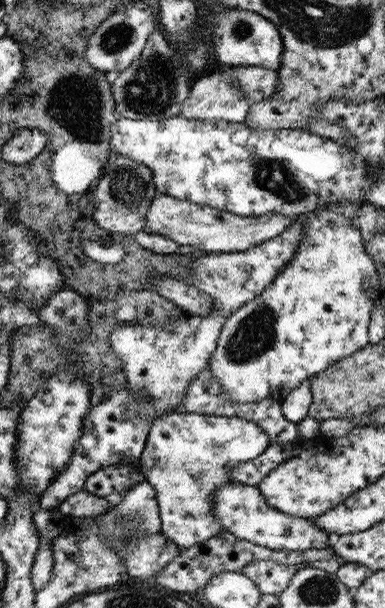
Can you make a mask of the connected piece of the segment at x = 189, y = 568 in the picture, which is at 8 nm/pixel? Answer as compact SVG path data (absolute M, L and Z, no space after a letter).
M220 532L220 538L212 538L212 542L196 544L190 547L179 546L181 553L171 564L168 564L156 576L149 576L151 580L178 592L197 592L207 587L213 576L222 572L237 572L245 570L247 564L253 560L275 560L280 564L302 565L314 562L316 560L328 560L337 556L341 565L346 563L340 555L337 555L332 549L310 549L300 551L272 550L266 547L252 544L246 540L236 538L232 533Z

